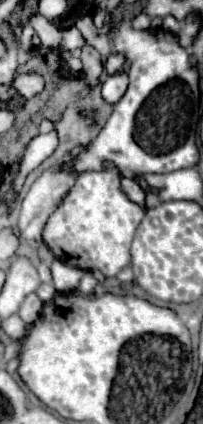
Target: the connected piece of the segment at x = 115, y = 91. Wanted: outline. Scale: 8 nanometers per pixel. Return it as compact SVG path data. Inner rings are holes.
M114 74L114 76L108 76L102 84L102 98L108 102L108 104L116 104L124 92L128 88L128 76L126 74Z

